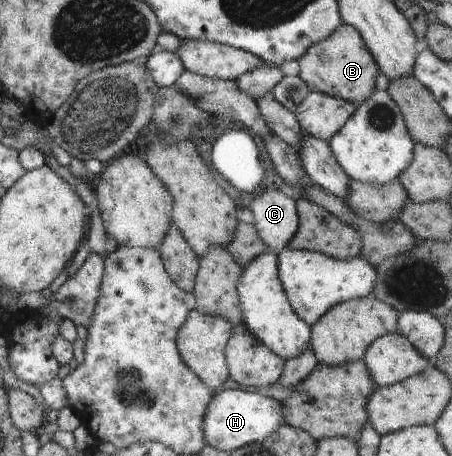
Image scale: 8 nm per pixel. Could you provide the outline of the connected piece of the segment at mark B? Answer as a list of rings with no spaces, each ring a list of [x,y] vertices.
[[[339,24],[339,28],[329,38],[311,44],[297,63],[298,75],[311,92],[341,98],[360,105],[376,90],[375,76],[378,65],[366,48],[361,34],[348,24]]]

